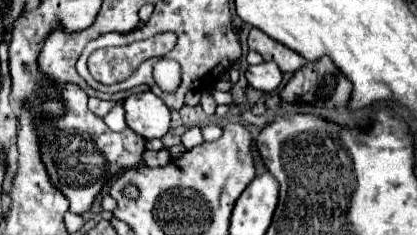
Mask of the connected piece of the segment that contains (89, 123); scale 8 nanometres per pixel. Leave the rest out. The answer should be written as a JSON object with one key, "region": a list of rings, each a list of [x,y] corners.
{"region":[[[66,84],[62,88],[62,96],[66,102],[66,114],[58,120],[40,124],[42,136],[42,160],[48,168],[52,184],[70,200],[70,212],[82,214],[88,212],[94,198],[102,190],[102,186],[118,172],[138,166],[142,162],[144,138],[134,134],[130,128],[122,132],[112,132],[102,118],[94,116],[88,106],[88,94],[74,86]]]}

